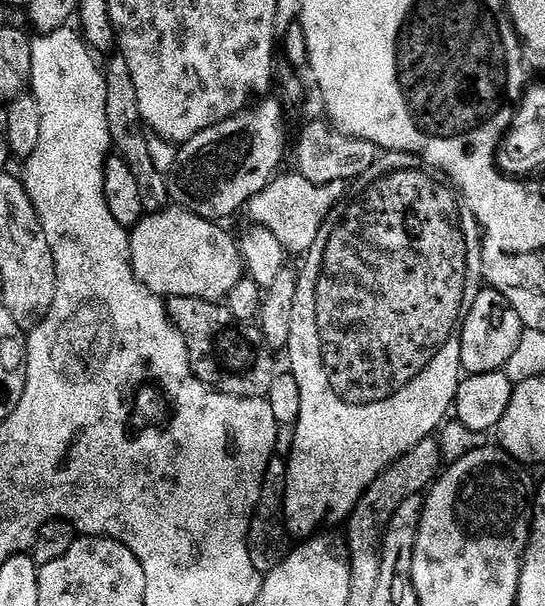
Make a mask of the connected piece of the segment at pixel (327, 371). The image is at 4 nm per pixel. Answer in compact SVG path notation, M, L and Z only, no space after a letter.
M390 151L382 154L376 161L375 165L371 165L371 169L367 169L367 173L363 173L358 179L352 180L351 186L348 188L344 200L337 204L337 208L332 211L325 219L319 231L319 237L315 237L315 245L311 245L311 249L304 256L305 268L300 268L299 278L297 280L297 296L295 297L295 313L291 317L291 341L287 348L287 356L289 355L288 370L295 377L295 381L299 381L299 397L303 397L303 405L299 408L299 417L295 424L297 432L293 435L293 448L287 454L287 462L289 464L289 472L287 473L287 489L285 490L285 528L289 530L290 536L294 540L304 541L313 538L322 530L321 527L328 519L348 520L353 510L357 507L357 502L363 497L363 493L374 481L384 473L392 464L402 459L411 449L415 449L415 445L419 445L419 441L430 438L446 422L445 414L454 410L456 401L457 387L460 386L463 372L461 370L461 327L465 324L466 314L475 305L475 301L479 297L479 293L483 289L483 232L477 219L468 209L463 209L463 200L456 187L450 180L445 178L443 172L438 171L423 162L417 155L408 155L402 151Z

